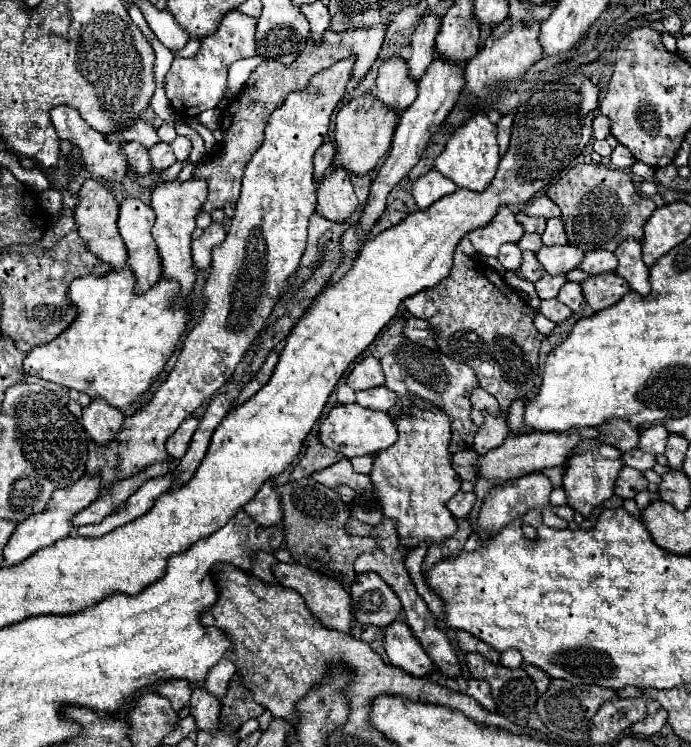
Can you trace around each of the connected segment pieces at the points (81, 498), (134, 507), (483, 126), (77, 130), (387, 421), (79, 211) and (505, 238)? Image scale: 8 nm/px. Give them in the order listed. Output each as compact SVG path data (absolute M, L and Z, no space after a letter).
M84 474L82 480L78 480L76 484L72 484L70 488L60 488L52 494L52 500L48 502L48 508L36 516L30 516L28 520L24 520L22 524L16 526L16 530L12 532L10 540L4 546L4 566L16 566L20 562L24 562L26 558L30 558L36 550L44 548L44 546L52 546L54 542L68 538L74 524L72 518L84 510L86 506L90 506L96 498L100 496L100 478L98 476L88 476Z
M172 474L148 480L140 490L136 490L126 500L126 504L122 504L116 512L108 514L100 524L96 524L96 526L90 524L90 526L76 528L76 536L80 536L80 538L100 538L100 536L108 534L108 532L112 532L112 530L116 530L116 528L140 518L142 514L146 514L154 506L156 498L160 494L168 492L170 484L172 484Z
M478 112L450 136L444 152L436 158L436 170L450 178L458 188L480 192L490 186L498 162L500 154L496 144L496 124L492 124L484 112Z
M56 106L52 110L52 122L54 122L54 128L58 132L58 138L60 140L66 140L70 142L74 148L78 148L80 152L80 158L82 158L82 164L84 168L94 176L94 178L104 178L104 180L110 180L114 186L120 186L122 180L126 178L126 158L122 156L122 150L118 144L110 144L106 142L106 138L96 132L94 128L90 128L82 118L80 114L70 108L70 106Z
M340 404L330 410L328 418L320 424L320 440L330 450L340 452L346 458L376 454L384 448L390 448L394 440L398 440L396 418L382 410L370 410L360 404Z
M86 180L82 184L78 192L78 204L74 208L74 220L76 220L82 242L92 254L96 254L102 262L110 264L114 270L122 270L126 266L126 246L116 228L118 202L106 184L96 182L96 180Z
M506 206L498 208L490 224L476 228L468 234L476 252L482 252L486 256L498 256L502 244L518 242L522 236L524 236L524 228L520 228L514 214Z

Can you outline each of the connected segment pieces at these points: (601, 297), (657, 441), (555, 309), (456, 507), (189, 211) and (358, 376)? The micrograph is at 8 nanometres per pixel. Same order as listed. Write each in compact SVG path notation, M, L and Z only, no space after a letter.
M614 272L590 276L582 282L582 294L594 312L616 304L628 290L628 282Z
M650 426L650 428L642 430L638 448L646 450L646 452L652 452L652 454L656 454L656 456L658 456L658 454L664 454L668 436L670 436L670 432L668 432L664 426Z
M552 298L552 300L542 300L540 314L544 314L548 320L552 320L552 322L558 324L558 322L566 320L572 314L572 310L568 306L564 306L562 302L558 302L556 298Z
M458 490L458 492L452 496L452 500L448 502L448 508L452 510L452 514L454 514L456 520L464 520L464 518L468 518L474 502L476 502L476 494L474 494L474 492L464 494L462 490Z
M186 180L186 182L166 182L158 188L152 190L152 208L156 212L156 224L152 228L152 236L158 246L158 254L162 258L162 278L176 280L180 284L180 294L176 302L184 302L194 288L196 274L194 274L194 264L190 256L190 242L192 242L192 232L196 228L194 220L196 214L200 212L204 200L208 196L206 182L204 180Z
M366 356L364 360L360 360L350 376L348 376L348 386L354 390L368 390L368 388L376 388L384 384L384 374L380 368L380 362L374 356Z

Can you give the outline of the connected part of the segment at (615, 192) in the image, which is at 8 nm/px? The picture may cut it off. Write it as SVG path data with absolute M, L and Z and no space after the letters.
M578 164L554 184L548 186L550 200L554 200L566 222L568 242L580 250L616 250L628 236L642 240L642 226L654 212L656 204L650 196L636 190L634 180L620 170L610 170L602 164Z

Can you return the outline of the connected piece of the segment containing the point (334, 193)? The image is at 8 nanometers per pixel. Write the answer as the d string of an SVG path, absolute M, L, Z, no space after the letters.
M334 170L324 176L324 180L316 188L318 204L316 214L332 220L332 222L346 222L360 206L354 186L344 170Z

